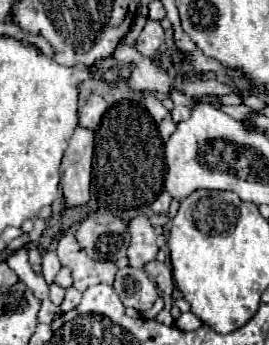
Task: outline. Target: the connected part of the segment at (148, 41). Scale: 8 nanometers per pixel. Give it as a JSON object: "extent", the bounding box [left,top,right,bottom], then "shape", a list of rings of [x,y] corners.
{"extent":[136,19,164,57],"shape":[[[148,19],[144,31],[140,33],[140,37],[138,37],[138,41],[136,41],[136,49],[138,49],[144,57],[154,57],[156,51],[158,51],[158,47],[162,45],[162,41],[164,41],[164,29],[160,27],[160,23]]]}

